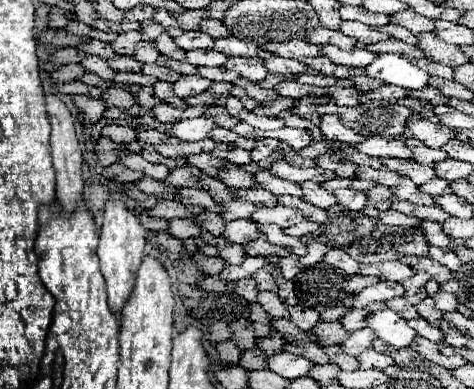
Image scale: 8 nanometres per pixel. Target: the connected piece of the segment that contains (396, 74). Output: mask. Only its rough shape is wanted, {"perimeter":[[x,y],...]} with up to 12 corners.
{"perimeter":[[380,54],[366,74],[408,90],[426,88],[430,74],[398,54]]}

